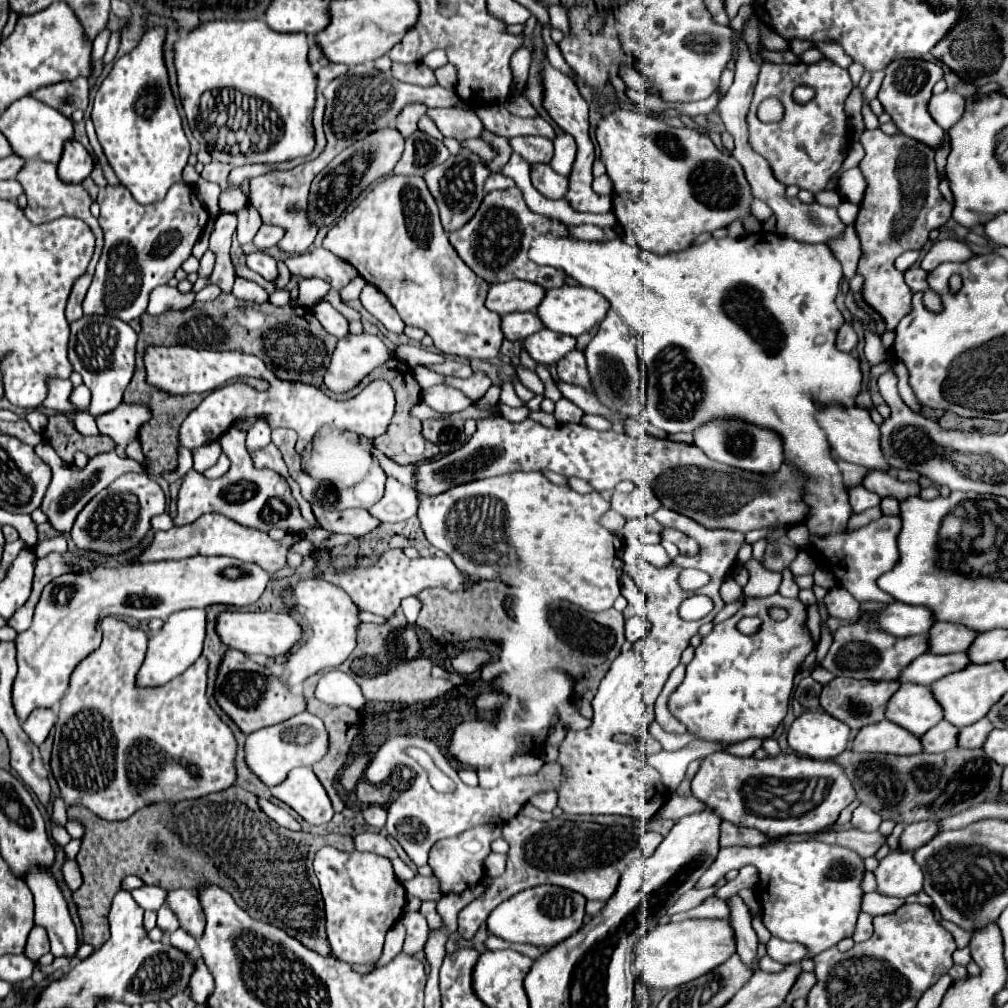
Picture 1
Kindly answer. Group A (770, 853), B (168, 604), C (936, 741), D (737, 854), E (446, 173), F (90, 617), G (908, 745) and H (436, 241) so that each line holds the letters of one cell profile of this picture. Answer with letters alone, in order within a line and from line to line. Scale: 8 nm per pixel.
A D
B F
C
E
G
H

